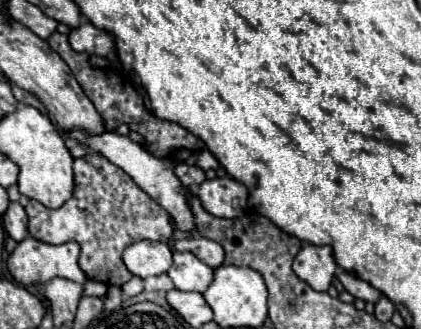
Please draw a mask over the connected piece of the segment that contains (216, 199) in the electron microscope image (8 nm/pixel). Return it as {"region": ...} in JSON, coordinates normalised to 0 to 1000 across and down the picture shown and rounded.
{"region":[[[515,538],[482,550],[468,574],[468,599],[492,647],[530,666],[558,666],[582,647],[591,581],[577,556],[549,538]]]}

